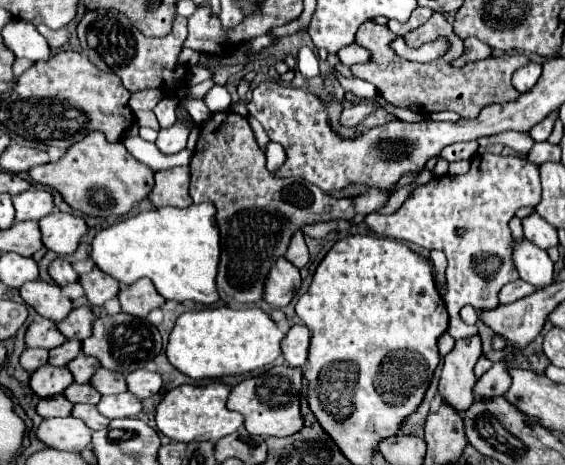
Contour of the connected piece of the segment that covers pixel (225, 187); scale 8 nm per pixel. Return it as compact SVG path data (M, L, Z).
M233 111L213 113L205 123L201 123L197 147L189 167L191 167L189 195L193 197L193 203L209 201L217 209L217 227L221 233L221 261L219 261L219 273L217 273L217 291L221 301L235 307L261 301L263 281L269 267L275 263L277 257L285 255L291 235L299 231L303 225L317 223L317 221L331 221L331 219L349 221L353 219L353 213L369 215L381 209L389 199L389 193L381 193L377 189L367 189L361 197L355 197L355 199L333 199L331 195L325 195L319 187L305 183L303 179L297 179L297 177L277 179L267 171L263 163L263 153L257 147L255 135L247 119Z

